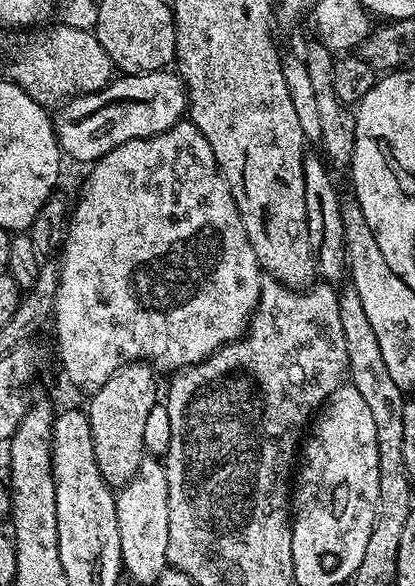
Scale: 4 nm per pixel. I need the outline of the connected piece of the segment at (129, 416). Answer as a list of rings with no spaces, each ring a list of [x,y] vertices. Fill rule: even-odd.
[[[135,360],[132,364],[122,364],[105,386],[90,393],[91,405],[86,406],[85,413],[92,428],[93,453],[101,478],[112,490],[127,485],[145,459],[143,443],[155,408],[155,375],[156,369],[150,363]]]

